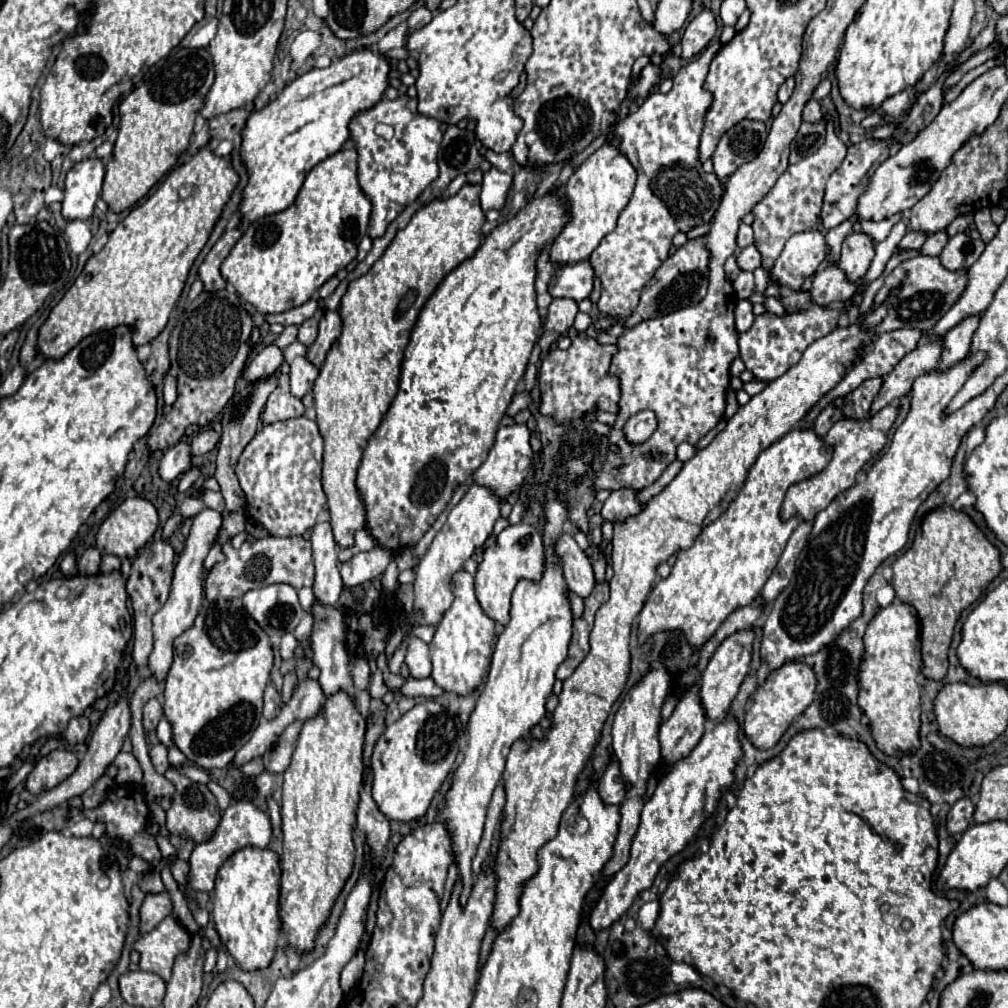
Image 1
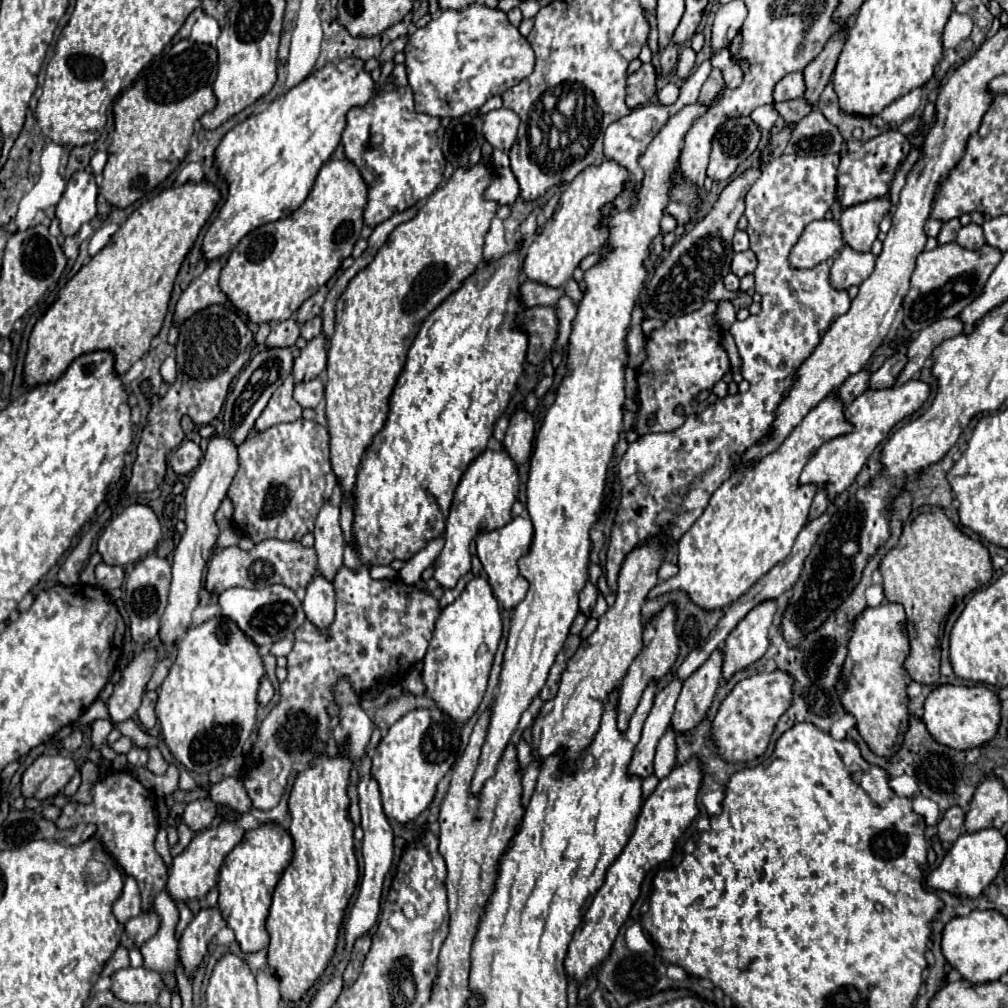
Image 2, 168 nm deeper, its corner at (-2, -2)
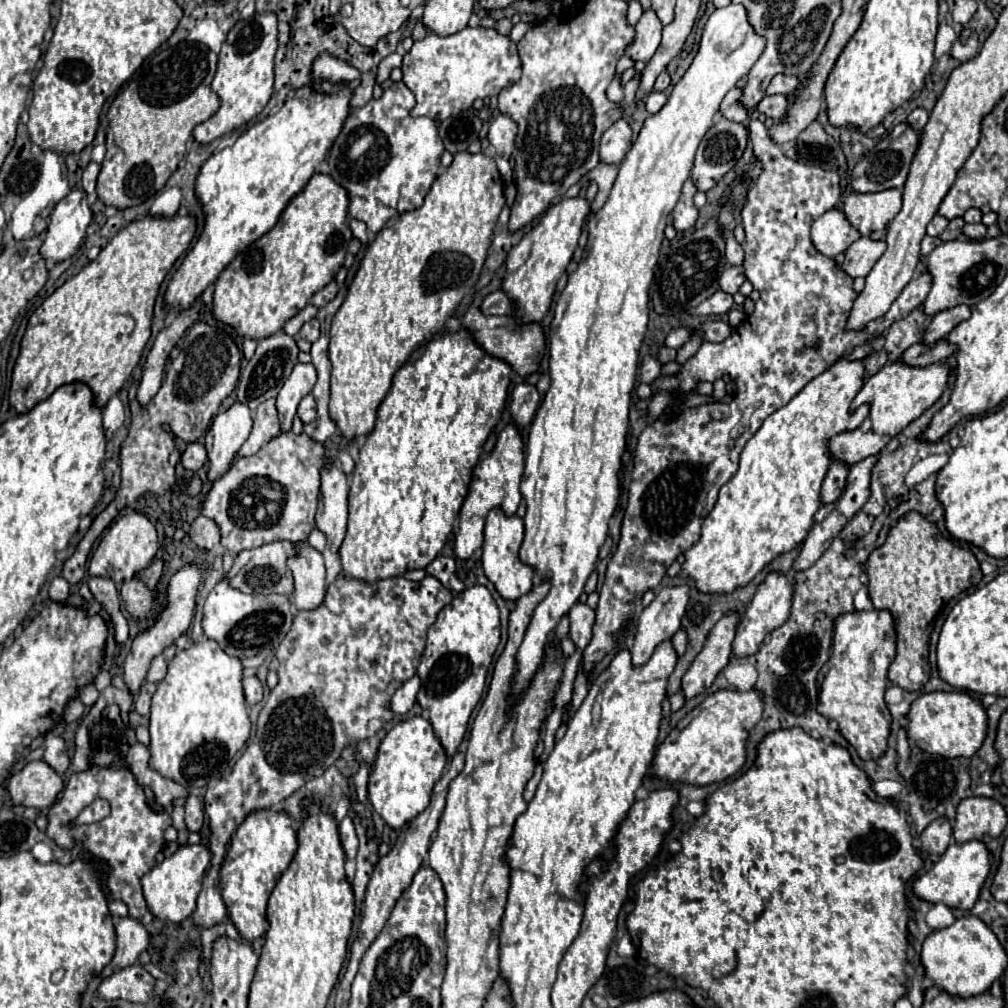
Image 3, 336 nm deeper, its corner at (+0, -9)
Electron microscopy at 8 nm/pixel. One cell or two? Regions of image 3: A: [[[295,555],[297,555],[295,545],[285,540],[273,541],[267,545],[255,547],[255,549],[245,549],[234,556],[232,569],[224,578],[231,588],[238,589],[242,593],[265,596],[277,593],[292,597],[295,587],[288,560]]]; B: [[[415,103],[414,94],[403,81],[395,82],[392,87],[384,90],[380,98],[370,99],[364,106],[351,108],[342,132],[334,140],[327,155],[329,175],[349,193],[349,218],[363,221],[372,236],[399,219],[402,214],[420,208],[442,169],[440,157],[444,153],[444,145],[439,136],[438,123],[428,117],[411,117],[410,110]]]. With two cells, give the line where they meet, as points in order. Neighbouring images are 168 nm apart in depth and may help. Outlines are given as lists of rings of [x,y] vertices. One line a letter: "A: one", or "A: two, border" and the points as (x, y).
A: one
B: one

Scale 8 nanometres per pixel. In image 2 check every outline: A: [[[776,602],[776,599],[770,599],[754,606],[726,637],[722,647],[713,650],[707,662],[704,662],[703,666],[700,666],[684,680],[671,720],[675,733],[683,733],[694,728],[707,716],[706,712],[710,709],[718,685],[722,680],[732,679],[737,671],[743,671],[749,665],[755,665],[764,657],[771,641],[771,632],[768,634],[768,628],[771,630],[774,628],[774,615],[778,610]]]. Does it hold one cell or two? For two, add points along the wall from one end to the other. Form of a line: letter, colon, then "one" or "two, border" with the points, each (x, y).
A: two, border (722, 647), (722, 663), (722, 679)

